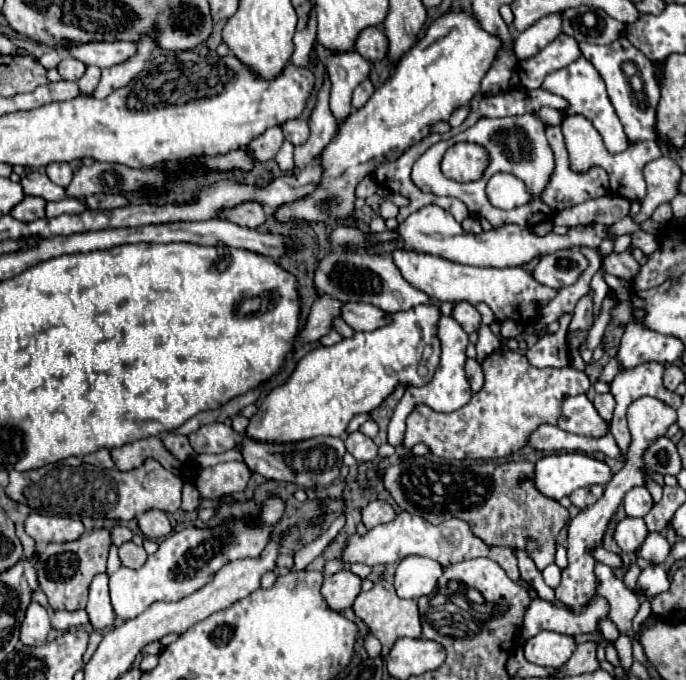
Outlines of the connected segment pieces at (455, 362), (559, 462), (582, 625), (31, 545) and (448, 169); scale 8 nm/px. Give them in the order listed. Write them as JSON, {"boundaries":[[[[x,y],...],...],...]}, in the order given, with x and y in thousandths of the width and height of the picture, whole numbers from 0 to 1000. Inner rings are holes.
{"boundaries":[[[[643,466],[640,475],[637,475],[637,496],[640,496],[640,504],[643,504],[643,531],[640,531],[640,540],[637,540],[631,557],[622,566],[617,566],[617,569],[596,566],[590,572],[590,581],[579,593],[576,607],[573,607],[573,616],[567,622],[567,651],[573,657],[587,654],[587,646],[590,646],[590,616],[593,616],[593,610],[608,596],[617,593],[617,596],[625,596],[631,604],[655,607],[655,604],[666,604],[675,596],[681,596],[684,587],[687,587],[687,581],[690,581],[687,578],[687,569],[681,563],[681,554],[678,554],[678,531],[681,531],[678,510],[684,504],[681,501],[681,490],[675,487],[675,481],[660,466]]],[[[847,666],[794,669],[780,681],[780,716],[803,734],[829,731],[844,716],[882,713],[891,693],[879,678]]],[[[867,878],[853,899],[844,904],[835,904],[827,896],[809,893],[806,887],[797,887],[792,881],[777,881],[768,901],[765,916],[759,925],[762,940],[774,940],[786,928],[812,928],[821,934],[838,937],[838,928],[847,931],[870,931],[870,913],[888,901],[888,887],[882,878]]],[[[26,769],[23,772],[23,784],[34,803],[35,819],[42,819],[42,822],[45,819],[50,819],[52,815],[52,812],[50,812],[52,810],[51,796],[38,785],[35,778],[35,769]]],[[[663,210],[652,219],[643,251],[660,266],[692,266],[710,246],[710,222],[692,210]]]]}

